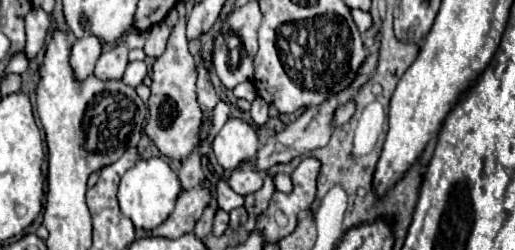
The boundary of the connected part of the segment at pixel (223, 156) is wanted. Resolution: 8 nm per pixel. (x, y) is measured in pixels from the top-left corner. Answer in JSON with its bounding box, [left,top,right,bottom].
[212,118,258,170]

